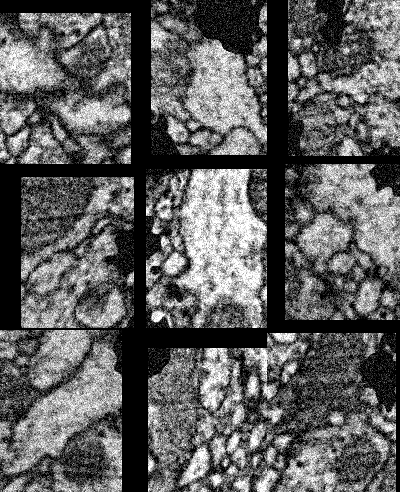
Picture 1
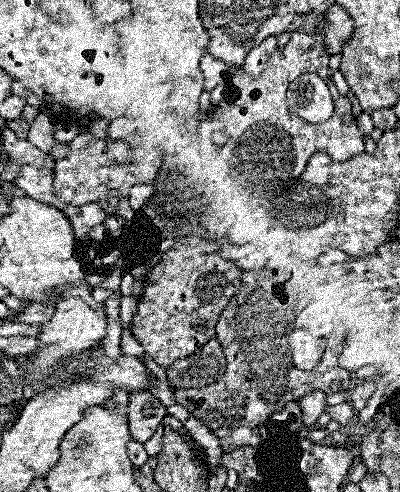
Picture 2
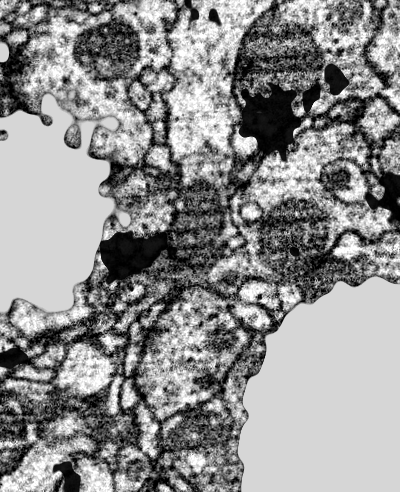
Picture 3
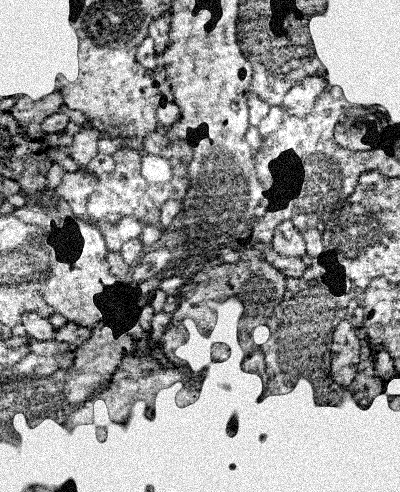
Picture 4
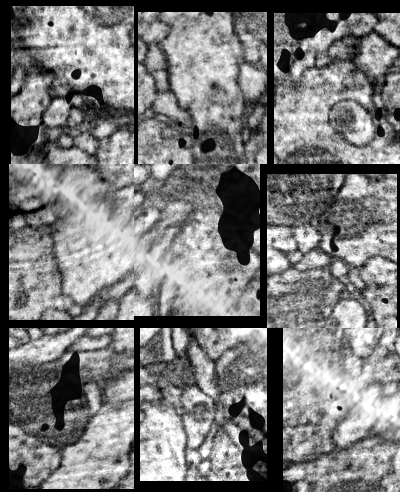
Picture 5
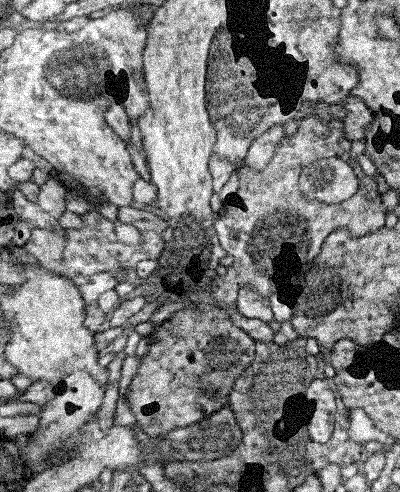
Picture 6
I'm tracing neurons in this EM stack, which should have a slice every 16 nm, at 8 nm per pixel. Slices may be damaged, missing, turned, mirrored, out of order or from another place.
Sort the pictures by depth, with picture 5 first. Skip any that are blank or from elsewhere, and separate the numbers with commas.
5, 3, 2, 6, 4, 1

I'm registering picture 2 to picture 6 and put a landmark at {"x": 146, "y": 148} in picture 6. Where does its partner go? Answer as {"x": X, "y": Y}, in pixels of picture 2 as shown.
{"x": 119, "y": 45}

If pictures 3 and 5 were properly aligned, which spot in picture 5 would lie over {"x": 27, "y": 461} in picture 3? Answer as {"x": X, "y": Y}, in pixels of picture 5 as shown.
{"x": 92, "y": 429}

